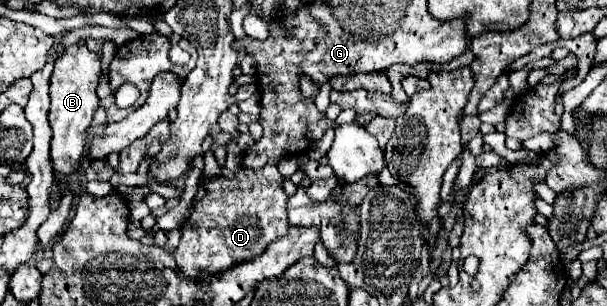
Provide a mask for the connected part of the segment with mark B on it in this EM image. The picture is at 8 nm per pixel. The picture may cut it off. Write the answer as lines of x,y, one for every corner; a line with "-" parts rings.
82,41
70,45
54,63
50,79
50,127
52,127
52,165
58,177
66,177
80,167
86,149
86,129
98,109
96,85
100,77
100,57
92,53

